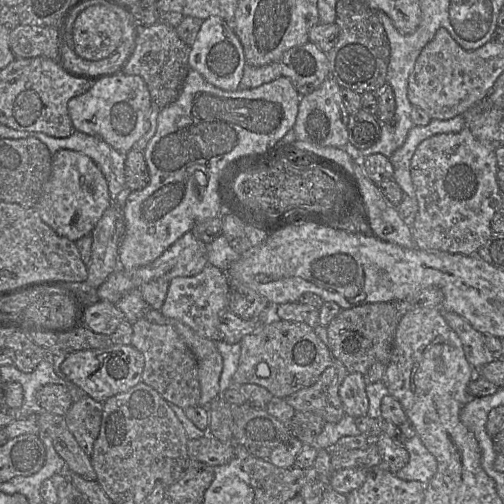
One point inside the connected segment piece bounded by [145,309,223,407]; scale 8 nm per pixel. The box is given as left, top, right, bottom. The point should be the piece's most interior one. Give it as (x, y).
(209, 361)

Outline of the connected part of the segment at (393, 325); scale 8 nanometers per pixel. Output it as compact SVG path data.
M392 302L367 303L341 309L326 326L328 348L333 358L343 363L348 373L359 372L364 376L373 363L388 364L400 318L397 304Z

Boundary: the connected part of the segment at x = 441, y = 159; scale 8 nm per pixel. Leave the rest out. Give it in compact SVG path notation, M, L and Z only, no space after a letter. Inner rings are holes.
M468 127L420 143L411 160L418 212L410 230L417 248L470 256L487 242L491 220L502 208L496 149L476 139Z

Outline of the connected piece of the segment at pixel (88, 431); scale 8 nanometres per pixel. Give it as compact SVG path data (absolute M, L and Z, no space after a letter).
M83 395L72 404L64 416L69 431L90 458L100 432L102 411L103 403Z

